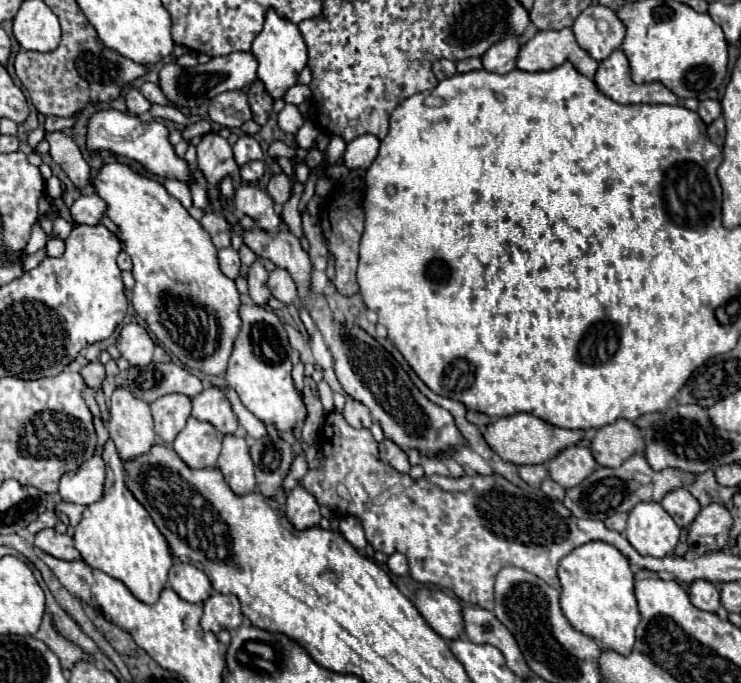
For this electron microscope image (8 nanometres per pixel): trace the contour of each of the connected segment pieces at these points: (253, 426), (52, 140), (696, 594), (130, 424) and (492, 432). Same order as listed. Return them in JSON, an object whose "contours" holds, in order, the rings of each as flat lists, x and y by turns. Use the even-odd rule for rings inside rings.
{"contours":[[[229,388,227,390,227,398,231,400,231,406,233,406,233,410,235,410,235,414,237,414,237,420,239,420,239,424,241,424,241,428,247,432,247,436,249,438,263,438,265,436,265,424,257,418,257,416,253,416,243,404,241,404,241,400,239,400,239,396]],[[45,132,43,140,49,144,49,154,51,154,53,162,61,166,61,170,69,176,69,180,77,188,89,184,89,166,83,160,83,156,71,136,67,136,63,132,51,132,51,134]],[[693,580,689,584,689,598,697,608,707,610,707,612,717,612,721,606,719,590,709,580]],[[115,388,111,396,109,434,119,450,121,460,145,454,155,444,153,418,149,404,135,398,127,388]],[[513,414,513,416,503,416,497,422,487,424,483,430,483,438,489,444,493,452,501,456,501,460,511,462,511,464,545,464,549,462,561,448,573,446,583,438,581,430,565,430,559,426,553,426,533,414]]]}

